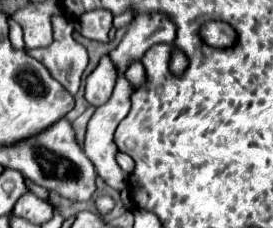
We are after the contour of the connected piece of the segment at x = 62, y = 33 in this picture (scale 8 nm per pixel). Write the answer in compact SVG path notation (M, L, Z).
M65 16L53 18L53 30L55 40L51 46L26 52L35 60L39 60L69 94L77 94L81 74L87 66L87 48L73 40L73 24Z

